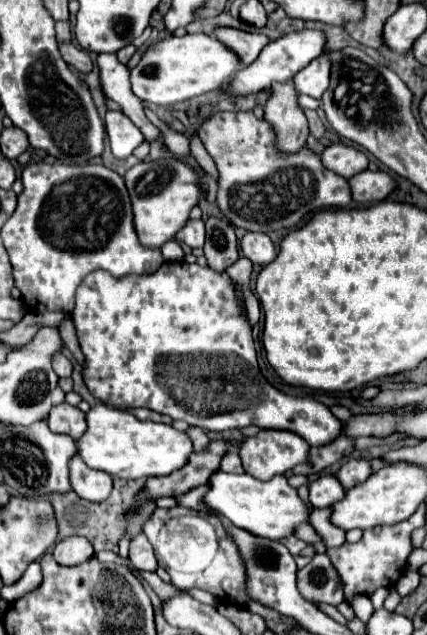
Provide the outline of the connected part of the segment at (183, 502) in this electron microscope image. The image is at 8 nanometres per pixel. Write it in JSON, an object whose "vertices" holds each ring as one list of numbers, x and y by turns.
{"vertices":[[208,483,206,485,198,485,198,487,194,487,194,489,178,495,176,501,178,501,180,507,188,507,188,509,196,509,196,511,206,511,210,515,218,515,218,513,210,511,210,507,204,503,204,495,206,495,208,489,210,489]]}

